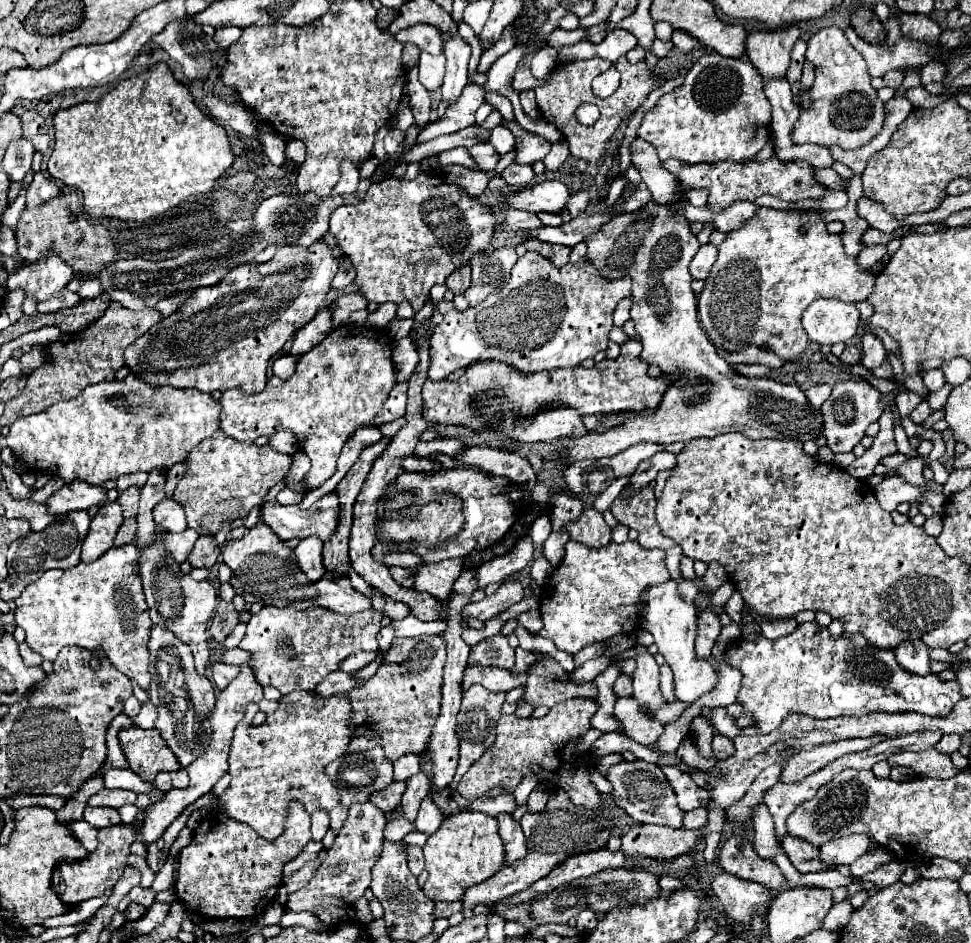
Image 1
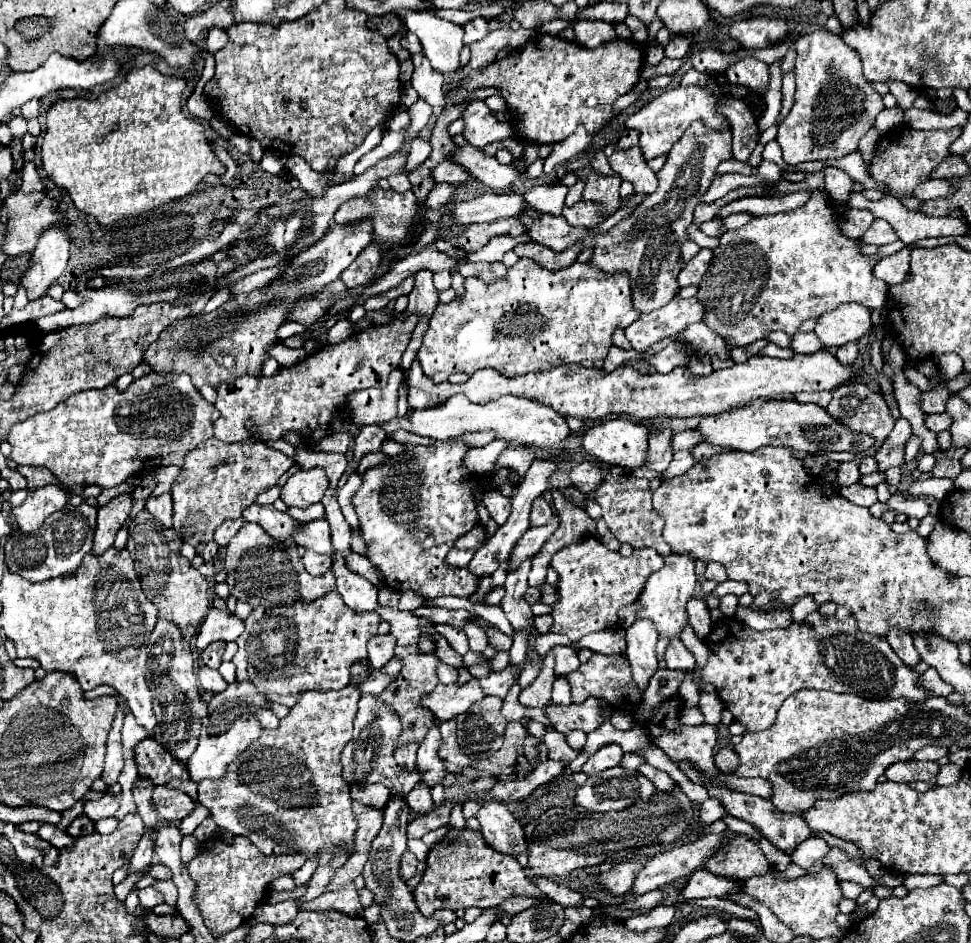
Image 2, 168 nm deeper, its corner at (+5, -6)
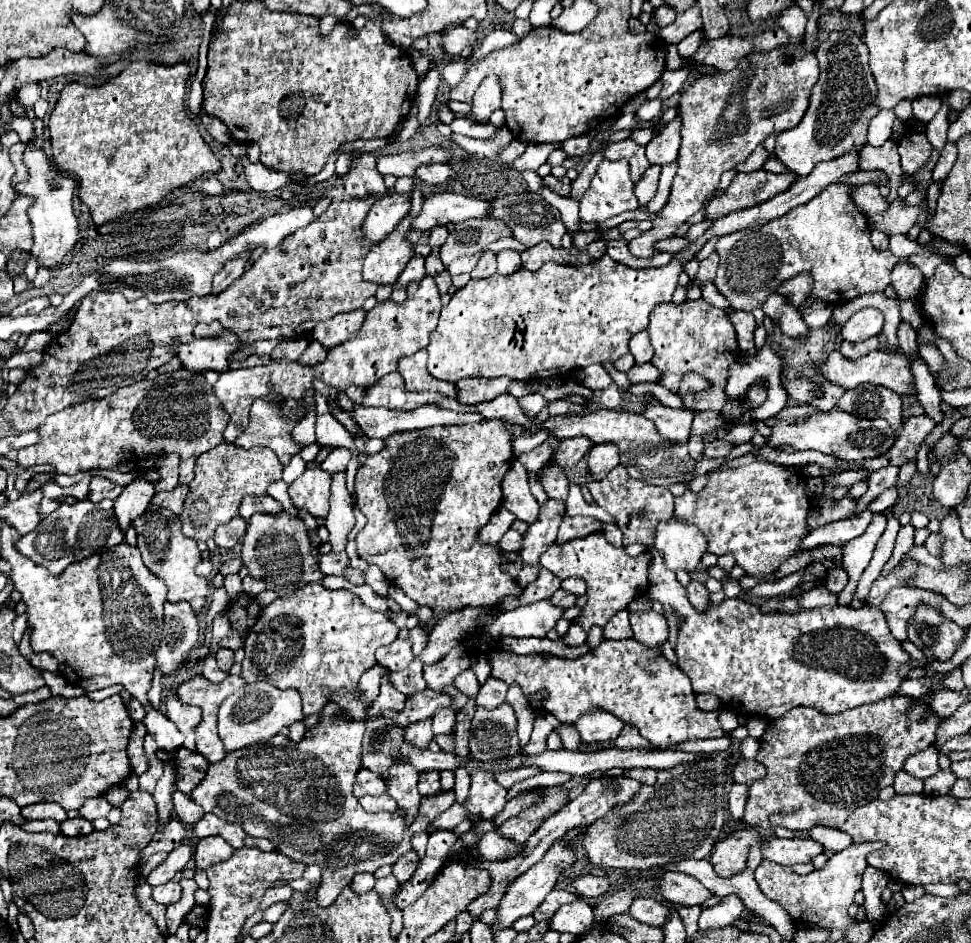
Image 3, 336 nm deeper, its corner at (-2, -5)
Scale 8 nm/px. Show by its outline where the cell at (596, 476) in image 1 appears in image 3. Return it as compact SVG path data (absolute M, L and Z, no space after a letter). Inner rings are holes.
M605 444L605 446L593 446L587 456L589 462L589 472L593 480L605 478L617 464L619 464L619 454L617 448Z

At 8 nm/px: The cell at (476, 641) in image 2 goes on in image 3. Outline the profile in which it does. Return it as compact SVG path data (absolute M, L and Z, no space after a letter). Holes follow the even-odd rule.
M541 600L529 606L519 606L495 618L486 627L485 634L491 637L513 636L513 638L545 638L545 634L561 618L563 608L553 606L549 600Z

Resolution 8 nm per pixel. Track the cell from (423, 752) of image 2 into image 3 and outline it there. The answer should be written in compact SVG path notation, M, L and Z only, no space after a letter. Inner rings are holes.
M437 710L433 714L433 734L449 734L455 724L455 710Z

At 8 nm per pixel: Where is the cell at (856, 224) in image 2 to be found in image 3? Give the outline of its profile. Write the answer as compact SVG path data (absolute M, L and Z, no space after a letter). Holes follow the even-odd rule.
M887 140L883 146L875 148L865 144L859 152L860 170L883 170L889 176L889 187L892 189L885 200L887 203L898 198L897 190L901 186L901 178L905 175L899 166L899 154L897 144L893 140Z

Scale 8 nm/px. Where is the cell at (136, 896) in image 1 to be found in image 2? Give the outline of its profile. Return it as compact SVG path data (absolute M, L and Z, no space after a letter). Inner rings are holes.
M154 887L140 889L138 897L140 897L140 905L144 905L144 907L148 907L148 909L152 909L152 907L156 907L156 905L164 903L164 895L162 895L160 891L156 891Z

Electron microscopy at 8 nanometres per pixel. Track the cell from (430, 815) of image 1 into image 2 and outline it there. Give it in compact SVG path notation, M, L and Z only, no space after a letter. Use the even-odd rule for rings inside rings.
M414 787L408 795L406 795L406 803L410 805L410 809L418 815L428 813L434 807L434 801L430 797L430 787Z

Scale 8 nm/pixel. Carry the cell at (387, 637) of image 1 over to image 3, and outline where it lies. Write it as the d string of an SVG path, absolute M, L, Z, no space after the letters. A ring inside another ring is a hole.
M395 640L389 646L379 646L377 648L377 664L387 668L389 672L399 672L405 670L413 662L411 654L411 642L409 640Z

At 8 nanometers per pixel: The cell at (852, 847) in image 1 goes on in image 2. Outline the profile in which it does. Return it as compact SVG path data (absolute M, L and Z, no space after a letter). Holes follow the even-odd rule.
M810 837L806 839L802 845L796 847L796 851L792 851L792 861L804 869L810 869L818 859L824 859L824 855L828 853L828 843L820 837Z

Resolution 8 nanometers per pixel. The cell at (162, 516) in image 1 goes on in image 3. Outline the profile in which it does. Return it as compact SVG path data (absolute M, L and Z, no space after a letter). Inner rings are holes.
M179 484L179 486L175 486L175 488L169 490L169 492L157 492L157 494L153 496L153 504L163 506L163 508L169 508L169 510L173 510L175 514L181 514L185 494L187 494L187 486Z

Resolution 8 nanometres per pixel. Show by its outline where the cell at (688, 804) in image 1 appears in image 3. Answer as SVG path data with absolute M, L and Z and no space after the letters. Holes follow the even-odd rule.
M633 768L633 770L627 770L625 776L637 778L639 782L643 782L647 786L653 786L657 782L657 770L651 770L651 768Z

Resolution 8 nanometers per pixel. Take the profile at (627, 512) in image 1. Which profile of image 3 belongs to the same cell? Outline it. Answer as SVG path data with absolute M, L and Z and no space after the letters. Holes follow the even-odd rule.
M617 466L609 472L607 478L603 480L587 480L587 488L593 496L593 500L605 508L613 518L619 530L623 532L623 544L643 544L643 546L653 546L657 526L661 522L669 522L673 518L673 494L665 486L653 486L647 484L645 480L635 480L627 474L623 466Z

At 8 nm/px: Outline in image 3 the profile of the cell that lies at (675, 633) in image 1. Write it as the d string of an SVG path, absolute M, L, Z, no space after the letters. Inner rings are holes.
M677 518L657 526L655 548L665 560L665 566L673 572L693 572L707 552L707 542L701 530L693 524L681 524Z

